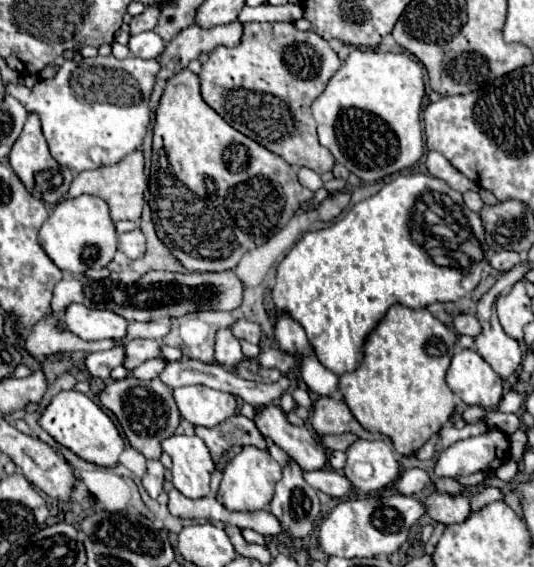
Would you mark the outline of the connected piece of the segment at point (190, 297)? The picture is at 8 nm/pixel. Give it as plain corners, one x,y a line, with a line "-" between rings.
153,270
149,278
143,280
143,286
129,288
121,282
113,282
111,278
105,280
87,280
85,276
73,278
65,276
53,290
51,308
57,316
61,316
69,304
91,304
93,308
111,310
123,318
139,320
139,322
151,322
155,318
179,318
187,312
199,312
199,310
221,310
229,312
239,308
243,300
243,282
237,278
235,270
225,272
157,272

